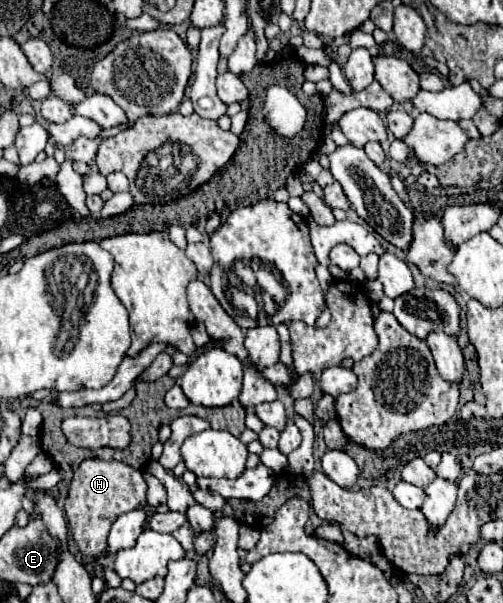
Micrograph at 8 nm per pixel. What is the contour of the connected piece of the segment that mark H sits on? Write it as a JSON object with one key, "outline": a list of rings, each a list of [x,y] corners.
{"outline":[[[101,458],[83,460],[73,474],[69,496],[65,500],[65,514],[79,552],[95,560],[107,556],[107,536],[113,522],[121,514],[145,504],[145,496],[147,482],[141,470],[135,470],[133,466],[119,460],[101,460]]]}

